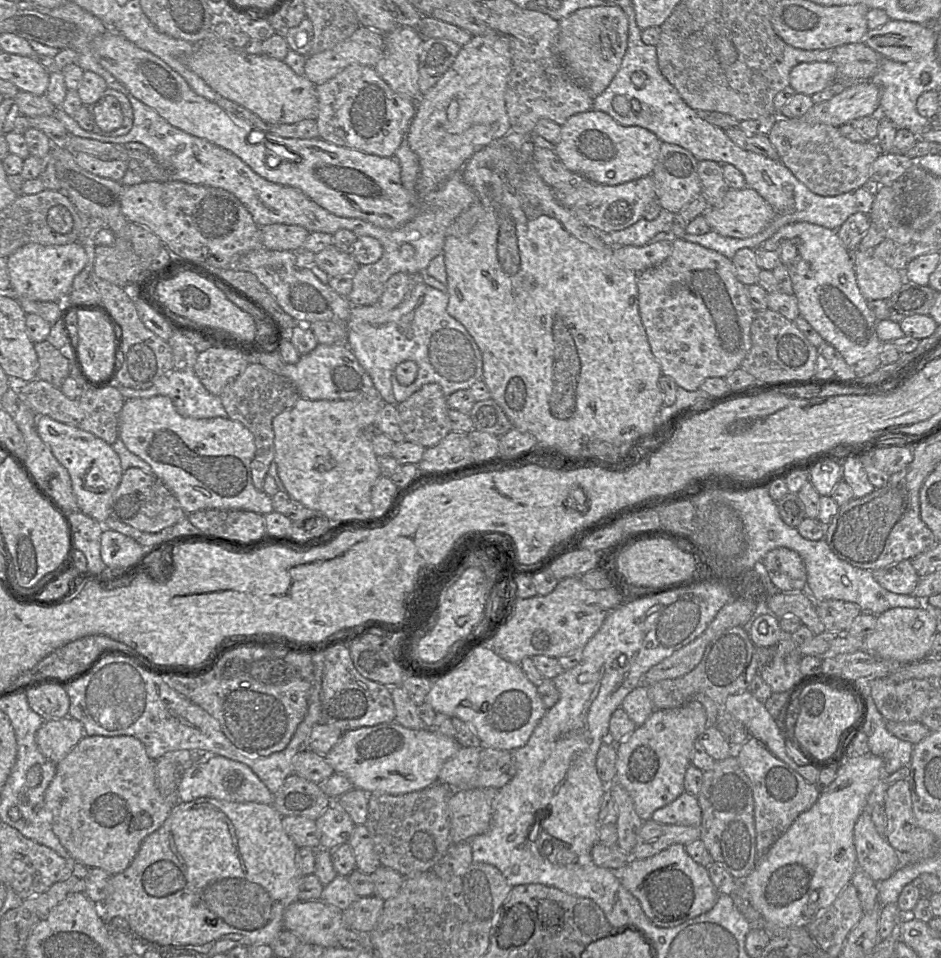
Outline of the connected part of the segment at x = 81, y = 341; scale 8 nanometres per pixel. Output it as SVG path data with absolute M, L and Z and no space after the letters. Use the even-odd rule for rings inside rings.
M97 311L77 313L78 353L85 373L95 382L109 375L115 352L115 336L110 322Z

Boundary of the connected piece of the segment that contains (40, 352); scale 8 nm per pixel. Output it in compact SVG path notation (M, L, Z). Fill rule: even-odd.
M48 340L34 343L34 348L39 363L37 378L57 388L61 388L64 380L69 376L79 378L74 360L70 361L64 357Z

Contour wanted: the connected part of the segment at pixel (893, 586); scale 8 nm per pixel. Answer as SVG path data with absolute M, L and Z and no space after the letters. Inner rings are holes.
M902 560L872 573L884 589L901 595L911 595L920 580L910 560Z

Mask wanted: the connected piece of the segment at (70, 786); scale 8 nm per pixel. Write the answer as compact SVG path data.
M128 735L119 736L84 736L70 752L56 764L56 774L45 791L45 807L52 814L52 829L61 845L72 856L75 863L81 863L87 868L101 868L109 875L123 872L136 856L139 847L146 836L157 830L168 817L173 806L178 803L177 789L175 794L163 796L157 786L155 760L148 757L142 742Z

